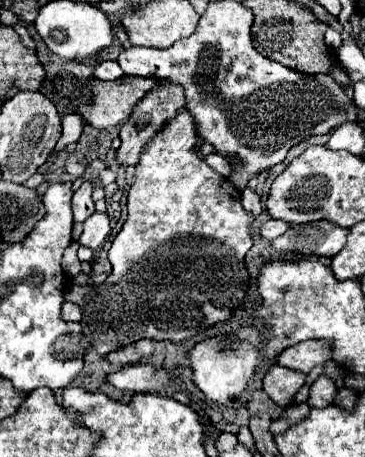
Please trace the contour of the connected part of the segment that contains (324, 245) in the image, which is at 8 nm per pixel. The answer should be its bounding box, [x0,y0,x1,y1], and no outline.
[273,221,349,257]

